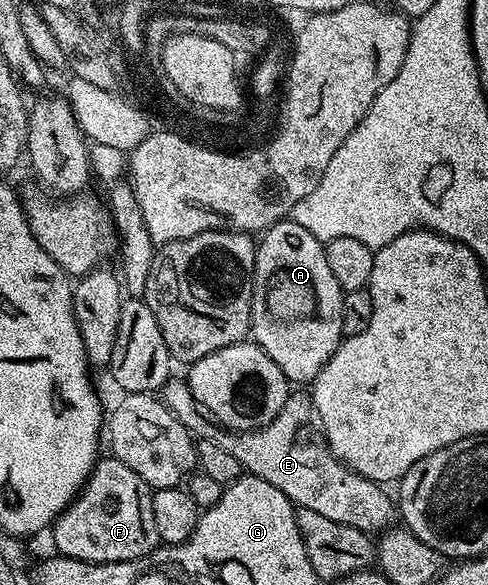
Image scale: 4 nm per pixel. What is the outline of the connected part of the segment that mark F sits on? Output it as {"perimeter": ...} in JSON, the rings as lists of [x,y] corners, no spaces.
{"perimeter":[[[114,457],[100,458],[96,462],[95,470],[87,478],[87,485],[79,492],[74,503],[55,520],[54,550],[61,555],[75,557],[77,561],[90,563],[104,563],[105,561],[129,561],[130,559],[142,560],[143,555],[150,556],[155,548],[160,546],[157,537],[157,525],[153,525],[153,489],[129,465],[125,465]]]}

